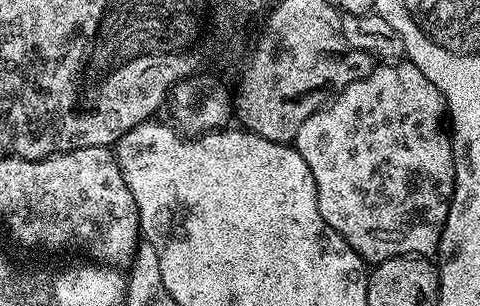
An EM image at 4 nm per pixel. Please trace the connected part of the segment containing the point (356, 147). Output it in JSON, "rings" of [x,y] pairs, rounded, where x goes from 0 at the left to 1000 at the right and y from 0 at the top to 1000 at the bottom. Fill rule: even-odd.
{"rings":[[[854,199],[783,209],[760,258],[744,258],[706,294],[627,402],[610,480],[652,569],[669,716],[744,820],[756,856],[898,833],[913,817],[948,621],[948,497],[940,490],[940,438],[927,418],[919,297]]]}

